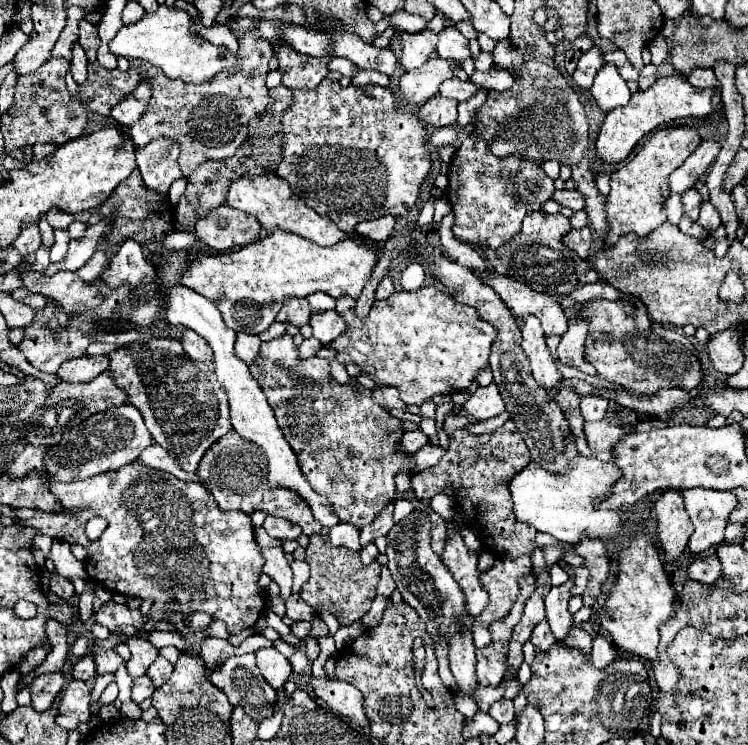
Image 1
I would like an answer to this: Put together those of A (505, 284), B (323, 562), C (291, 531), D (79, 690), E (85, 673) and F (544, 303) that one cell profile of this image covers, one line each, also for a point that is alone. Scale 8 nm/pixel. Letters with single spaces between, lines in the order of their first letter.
A F
B
C
D
E

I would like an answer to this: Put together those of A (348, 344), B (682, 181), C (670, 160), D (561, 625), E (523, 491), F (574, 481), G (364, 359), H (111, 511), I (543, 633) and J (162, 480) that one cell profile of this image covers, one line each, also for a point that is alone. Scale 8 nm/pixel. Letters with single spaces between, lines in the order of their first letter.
A G
B
C
D
E F
H J
I

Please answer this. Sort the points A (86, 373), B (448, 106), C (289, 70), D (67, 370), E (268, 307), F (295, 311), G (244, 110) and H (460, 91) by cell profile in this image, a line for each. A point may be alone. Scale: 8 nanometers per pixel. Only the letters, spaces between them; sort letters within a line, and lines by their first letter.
A D
B
C
E
F
G
H

